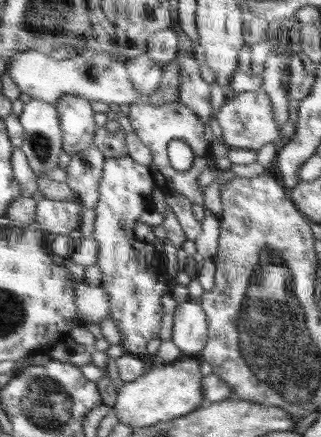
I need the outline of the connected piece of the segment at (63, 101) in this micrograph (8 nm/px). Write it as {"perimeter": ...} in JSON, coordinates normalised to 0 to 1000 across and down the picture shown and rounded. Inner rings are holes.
{"perimeter":[[[234,217],[193,220],[165,238],[181,252],[196,346],[221,362],[290,323],[305,291],[290,272],[299,256],[280,231]]]}

